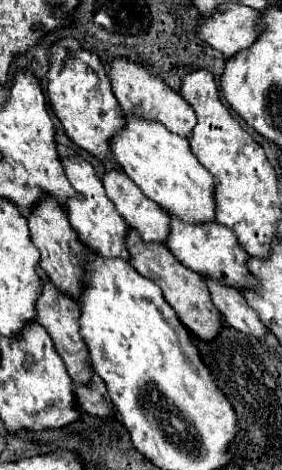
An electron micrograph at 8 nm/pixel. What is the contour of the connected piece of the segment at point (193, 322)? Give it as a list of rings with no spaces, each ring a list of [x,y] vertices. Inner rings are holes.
[[[135,229],[127,231],[125,243],[127,243],[131,265],[143,277],[153,279],[163,289],[165,301],[175,309],[181,323],[189,331],[193,331],[197,337],[215,337],[215,333],[219,333],[219,329],[221,329],[221,313],[215,309],[215,305],[211,301],[211,295],[207,291],[207,285],[199,277],[199,273],[195,273],[193,269],[179,263],[177,257],[163,243],[145,243]]]

